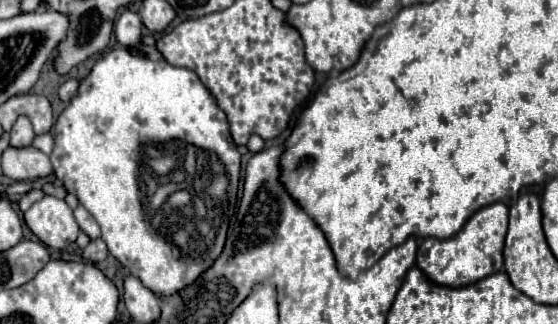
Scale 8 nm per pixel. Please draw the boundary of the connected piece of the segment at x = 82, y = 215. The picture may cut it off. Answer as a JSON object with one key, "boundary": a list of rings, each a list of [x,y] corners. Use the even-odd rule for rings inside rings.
{"boundary":[[[78,205],[78,207],[74,209],[74,217],[76,217],[80,229],[82,229],[90,239],[100,237],[100,227],[98,227],[98,223],[94,221],[94,217],[92,217],[82,205]]]}

